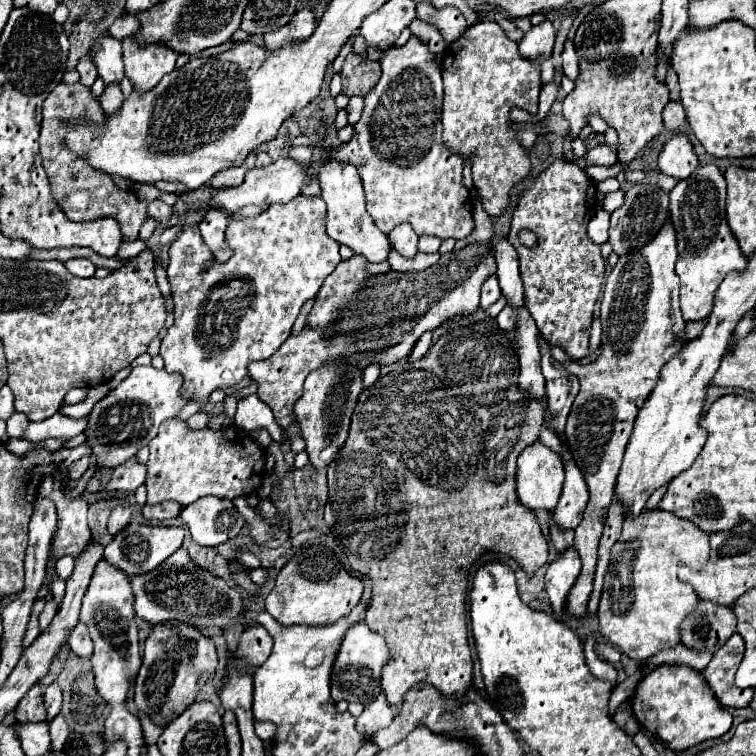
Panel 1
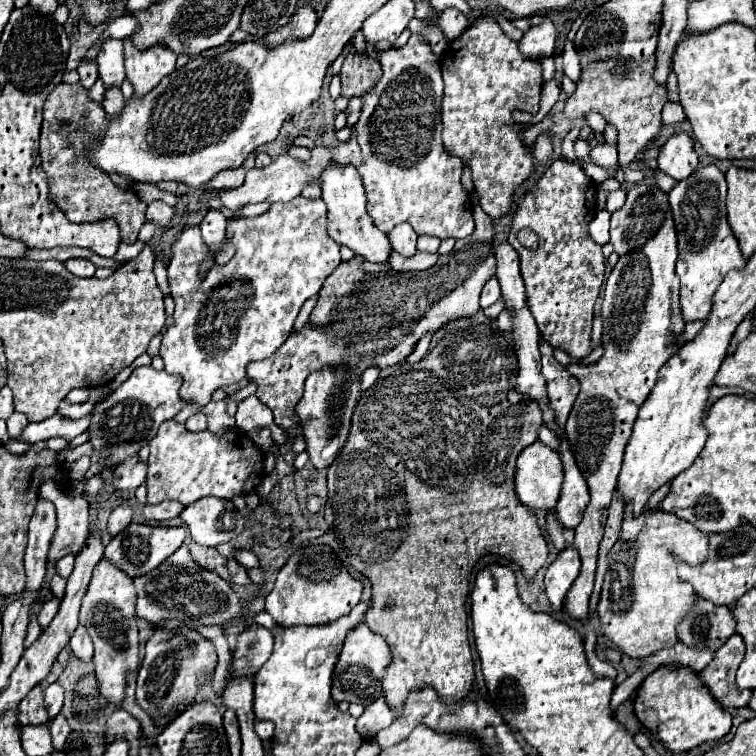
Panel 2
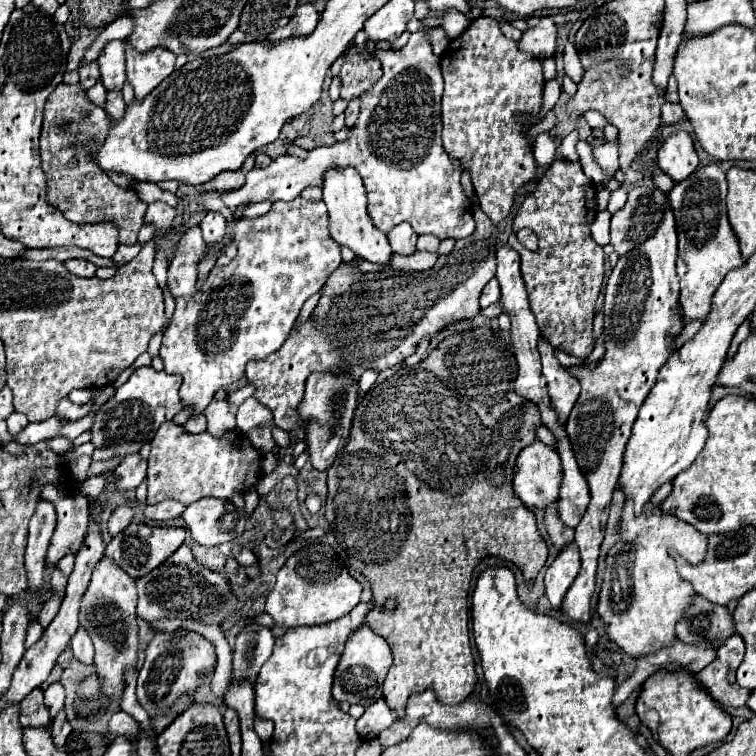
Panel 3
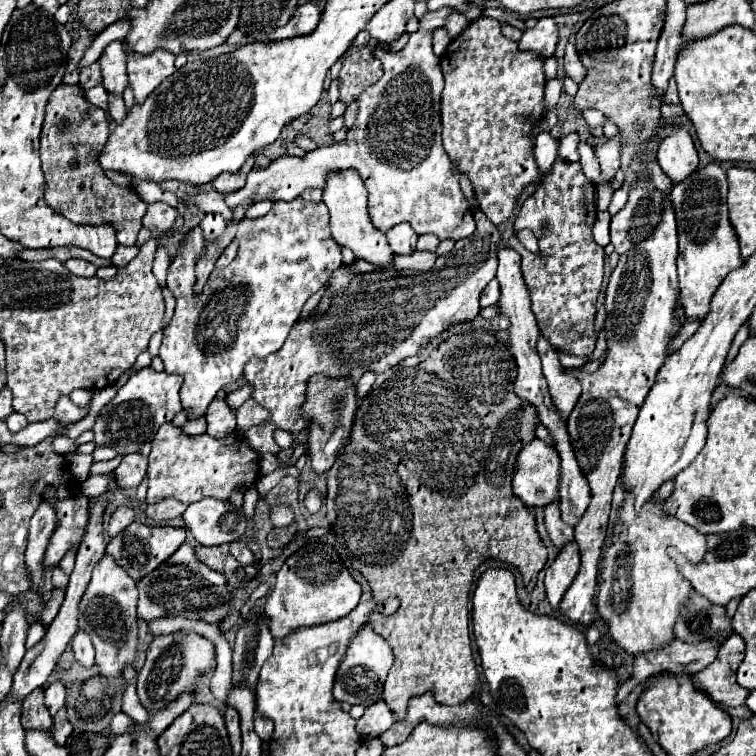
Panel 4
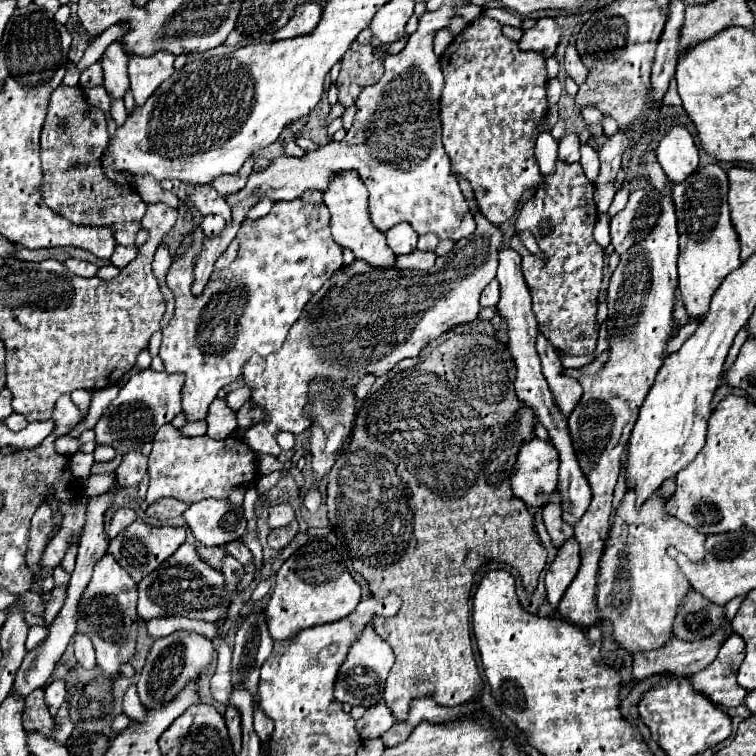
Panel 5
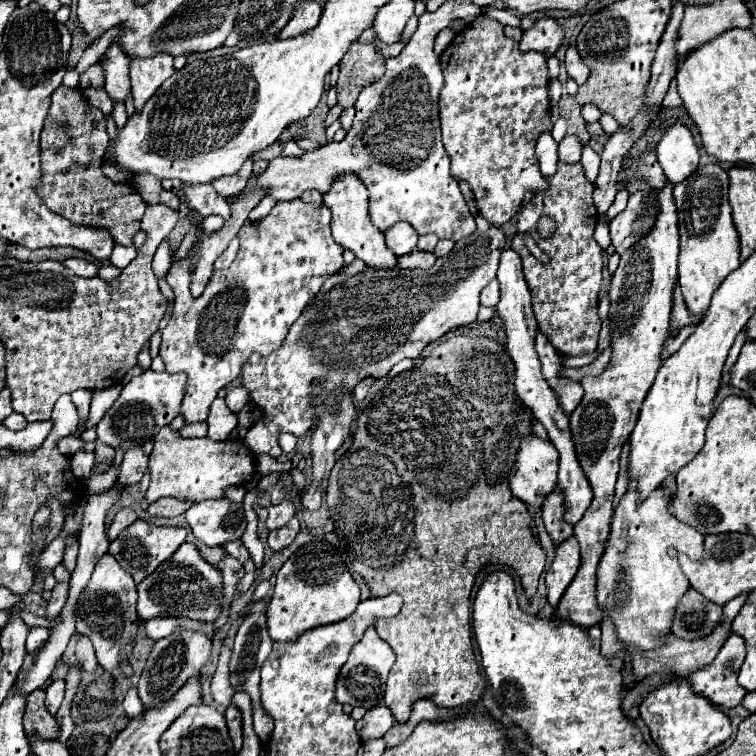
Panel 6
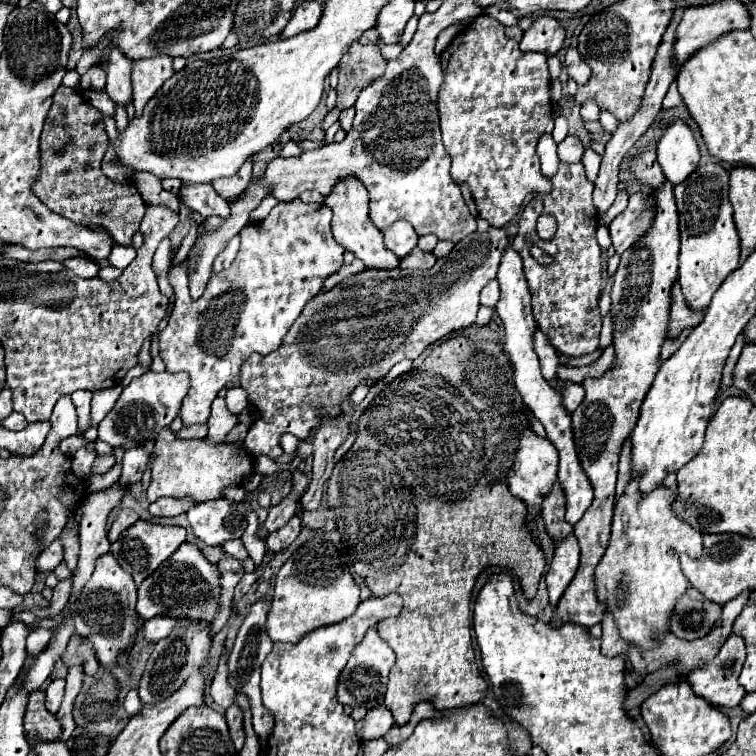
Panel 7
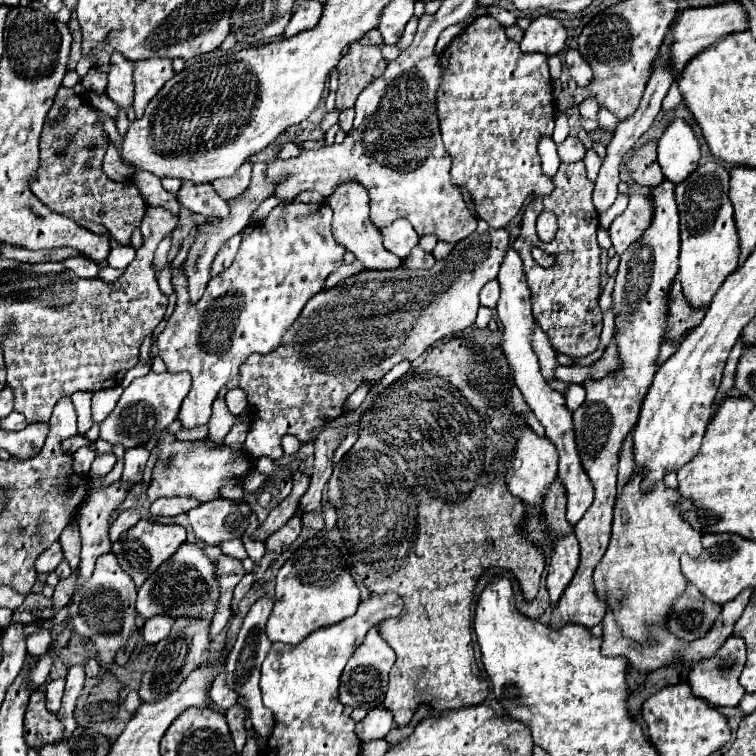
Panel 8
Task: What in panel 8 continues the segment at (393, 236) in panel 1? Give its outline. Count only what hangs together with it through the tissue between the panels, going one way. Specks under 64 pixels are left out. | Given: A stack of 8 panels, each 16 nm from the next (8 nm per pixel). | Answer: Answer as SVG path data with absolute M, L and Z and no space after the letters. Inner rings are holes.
M396 220L388 228L382 228L382 236L384 236L384 246L402 260L410 256L412 248L418 244L420 238L414 232L412 224L408 224L408 220Z

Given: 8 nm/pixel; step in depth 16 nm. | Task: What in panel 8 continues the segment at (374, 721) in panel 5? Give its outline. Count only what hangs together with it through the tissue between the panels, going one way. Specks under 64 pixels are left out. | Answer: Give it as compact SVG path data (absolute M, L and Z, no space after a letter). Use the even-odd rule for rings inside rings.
M378 706L378 708L372 708L366 714L366 718L356 724L356 734L362 742L378 740L378 738L384 738L392 726L394 726L392 712L386 710L384 706Z

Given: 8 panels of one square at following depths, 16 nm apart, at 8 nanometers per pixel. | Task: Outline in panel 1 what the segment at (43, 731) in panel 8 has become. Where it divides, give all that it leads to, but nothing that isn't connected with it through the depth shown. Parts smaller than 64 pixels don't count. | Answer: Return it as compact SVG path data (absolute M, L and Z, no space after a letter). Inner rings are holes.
M32 686L28 690L28 694L24 696L24 700L20 700L20 704L14 710L16 720L24 720L24 722L40 722L46 720L46 710L42 704L42 688L40 686Z

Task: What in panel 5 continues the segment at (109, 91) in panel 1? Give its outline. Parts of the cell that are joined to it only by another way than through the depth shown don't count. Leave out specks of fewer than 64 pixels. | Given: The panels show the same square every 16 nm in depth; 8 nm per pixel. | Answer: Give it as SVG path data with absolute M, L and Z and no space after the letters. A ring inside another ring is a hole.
M110 96L110 116L114 118L116 124L120 124L126 118L126 108L124 108L124 100L122 98Z

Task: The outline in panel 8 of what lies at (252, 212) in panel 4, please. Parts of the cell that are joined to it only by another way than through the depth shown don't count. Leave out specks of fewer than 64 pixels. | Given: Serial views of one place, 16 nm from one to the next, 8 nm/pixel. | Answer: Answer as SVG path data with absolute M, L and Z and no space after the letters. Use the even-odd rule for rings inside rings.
M271 196L267 199L265 199L257 210L255 210L251 216L252 220L255 221L262 221L268 217L270 212L280 204L280 200L278 200L276 197Z

